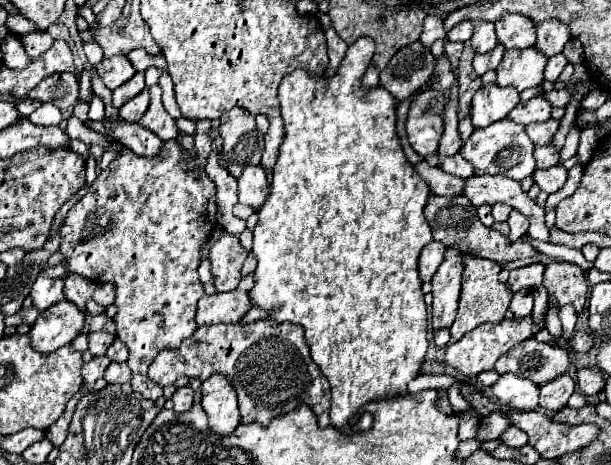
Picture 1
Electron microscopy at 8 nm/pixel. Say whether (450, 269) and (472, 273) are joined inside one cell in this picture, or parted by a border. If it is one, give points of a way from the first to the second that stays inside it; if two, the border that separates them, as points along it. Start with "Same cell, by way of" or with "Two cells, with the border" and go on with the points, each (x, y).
Two cells, with the border (450, 329), (453, 325), (453, 322), (455, 321), (457, 310), (459, 307), (463, 277), (462, 257), (464, 257), (464, 255)

